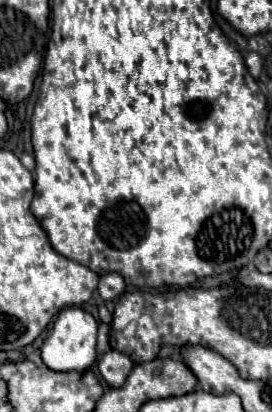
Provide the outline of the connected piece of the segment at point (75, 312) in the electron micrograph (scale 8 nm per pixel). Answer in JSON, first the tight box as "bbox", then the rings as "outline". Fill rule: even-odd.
{"bbox":[41,307,97,371],"outline":[[[67,307],[57,315],[53,323],[53,331],[41,347],[41,357],[45,365],[53,371],[87,371],[97,359],[95,343],[97,343],[95,317],[81,307]]]}

